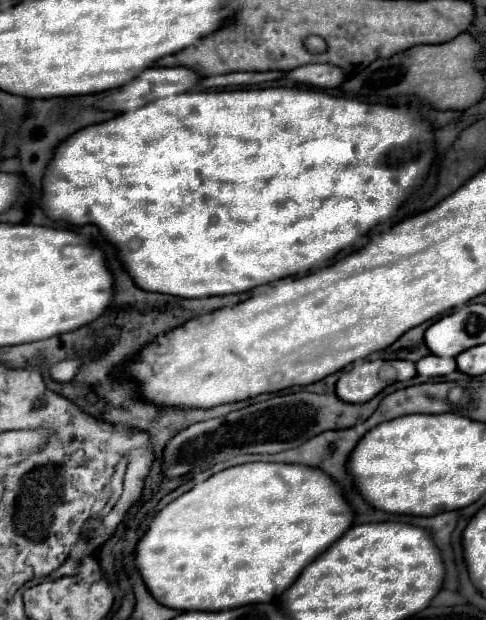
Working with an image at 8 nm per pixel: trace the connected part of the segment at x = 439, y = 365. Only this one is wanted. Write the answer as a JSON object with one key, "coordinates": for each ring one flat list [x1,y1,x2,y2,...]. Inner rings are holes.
{"coordinates":[[426,356,416,362,416,370,420,376,446,376,456,370,454,358,440,358,440,356]]}

